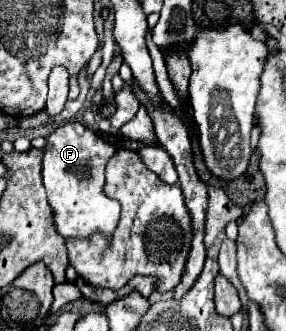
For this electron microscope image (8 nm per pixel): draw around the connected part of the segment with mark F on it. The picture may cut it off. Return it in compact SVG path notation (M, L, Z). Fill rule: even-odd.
M65 123L47 137L47 147L43 155L43 185L47 189L49 205L55 215L55 229L63 237L89 239L95 233L101 233L105 239L111 239L121 205L115 199L109 199L103 191L105 187L105 165L115 153L115 147L95 135L81 123Z

